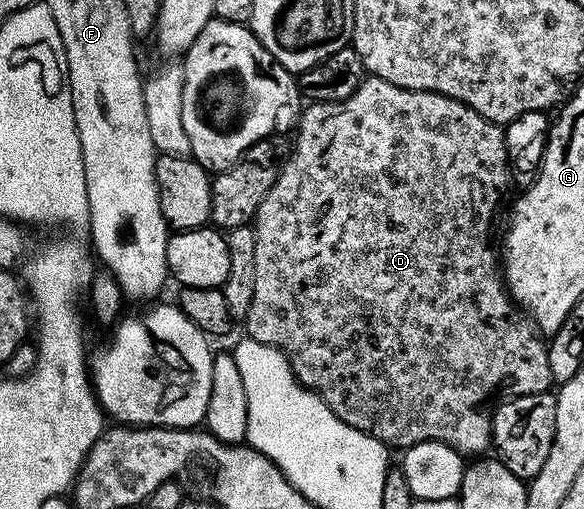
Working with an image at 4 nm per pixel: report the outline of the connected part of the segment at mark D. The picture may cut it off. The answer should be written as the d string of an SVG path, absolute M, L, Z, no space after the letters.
M373 75L363 79L348 99L315 101L305 107L298 121L294 154L280 165L272 191L264 195L264 203L260 203L252 222L256 235L256 291L244 322L245 336L286 354L299 385L313 389L344 423L383 441L387 447L405 451L416 443L443 441L463 455L485 454L485 449L489 450L492 445L492 417L482 408L493 399L497 389L507 389L510 397L549 393L552 389L547 342L535 329L533 321L510 300L500 276L496 249L494 253L490 246L490 224L494 221L498 200L506 184L512 181L503 126L484 119L484 115L472 111L472 107L462 101L439 93L396 87Z

